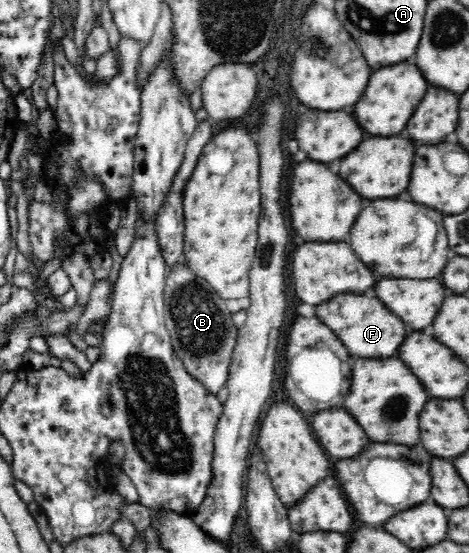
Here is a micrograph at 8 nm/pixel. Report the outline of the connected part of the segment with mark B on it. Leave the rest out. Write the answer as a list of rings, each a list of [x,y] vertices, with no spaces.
[[[185,261],[173,264],[165,280],[165,323],[174,351],[188,372],[218,393],[227,384],[239,328],[232,322],[226,301]]]

